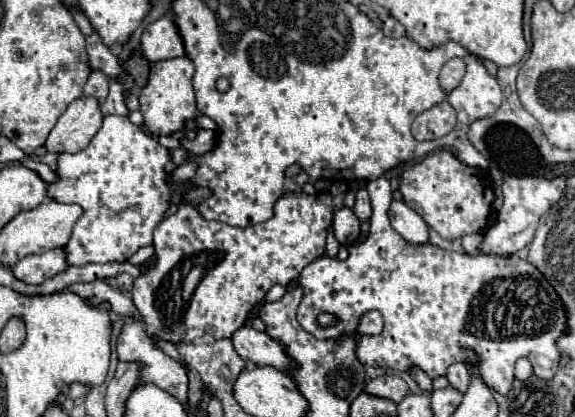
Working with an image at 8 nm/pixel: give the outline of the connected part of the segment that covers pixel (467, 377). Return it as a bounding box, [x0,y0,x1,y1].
[445,364,471,394]

